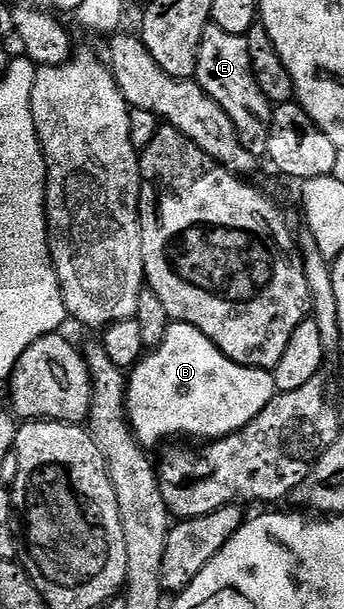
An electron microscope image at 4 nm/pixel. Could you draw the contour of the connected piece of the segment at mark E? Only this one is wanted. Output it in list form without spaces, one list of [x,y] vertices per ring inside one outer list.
[[[209,25],[202,36],[202,44],[198,48],[198,64],[196,65],[195,81],[200,83],[201,88],[215,101],[219,102],[220,107],[232,117],[232,122],[240,131],[240,136],[244,140],[244,145],[253,152],[264,152],[268,149],[268,132],[272,120],[273,103],[269,102],[254,72],[252,71],[252,60],[248,51],[248,39],[242,34],[231,34],[222,32],[222,28]]]

